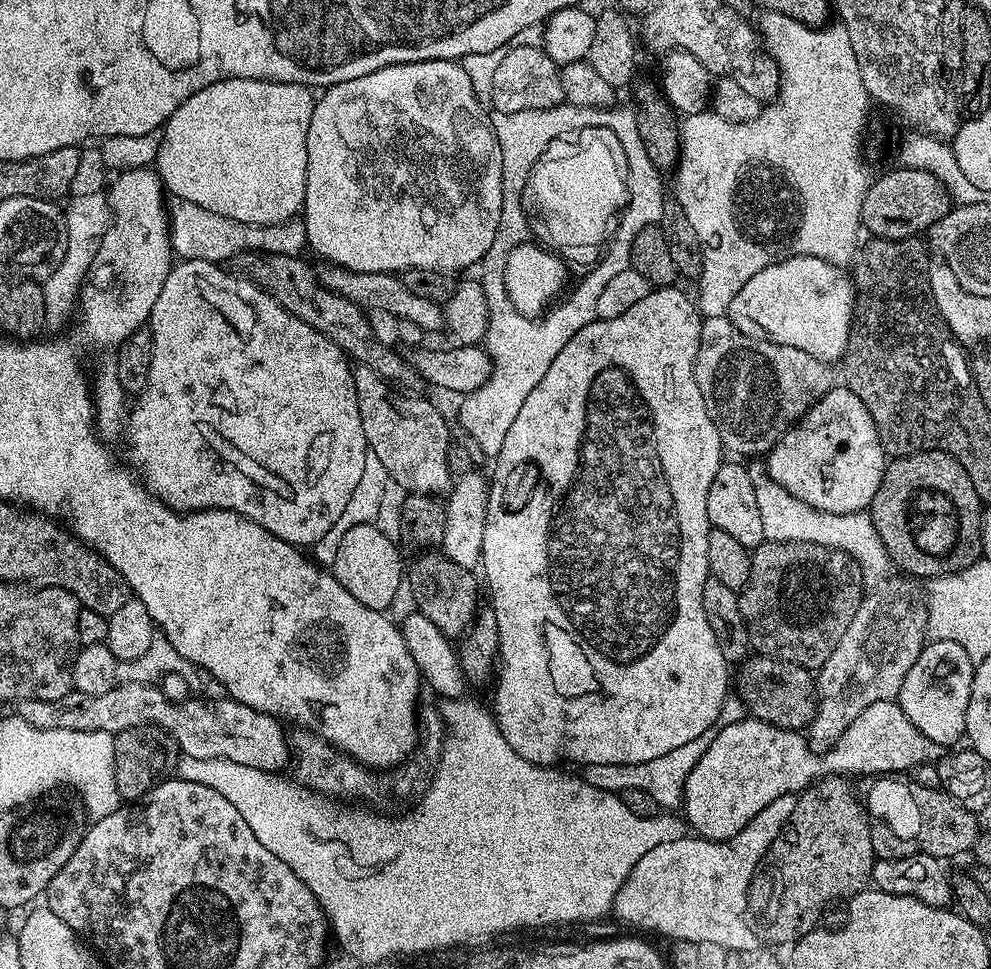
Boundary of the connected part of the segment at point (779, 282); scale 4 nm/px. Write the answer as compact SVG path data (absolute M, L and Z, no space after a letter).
M791 256L758 270L734 294L726 315L744 336L801 348L815 360L833 362L843 357L848 345L855 304L856 290L843 267L813 256Z

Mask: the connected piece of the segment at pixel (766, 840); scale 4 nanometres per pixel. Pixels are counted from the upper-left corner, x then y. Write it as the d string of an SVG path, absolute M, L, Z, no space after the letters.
M779 796L766 806L748 825L729 840L701 840L695 834L685 834L674 842L662 842L654 846L630 870L622 890L618 890L614 905L615 915L620 915L628 924L644 932L657 932L669 936L669 941L685 940L695 944L714 942L714 946L727 948L729 952L754 950L758 947L758 933L748 915L748 887L752 876L760 866L760 860L768 847L778 838L786 826L790 814L794 814L796 796Z

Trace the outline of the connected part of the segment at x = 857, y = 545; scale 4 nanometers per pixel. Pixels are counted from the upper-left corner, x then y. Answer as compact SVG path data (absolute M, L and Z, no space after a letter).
M753 467L751 474L758 494L758 510L762 513L762 530L765 540L801 540L830 546L850 554L850 558L858 562L865 577L884 578L889 575L888 551L878 530L872 525L871 515L867 511L841 512L840 514L819 512L817 508L803 504L801 500L784 491L780 484L775 484L763 467Z

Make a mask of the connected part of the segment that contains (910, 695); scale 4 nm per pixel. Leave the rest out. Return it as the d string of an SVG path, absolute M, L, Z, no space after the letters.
M928 640L918 654L914 666L900 683L898 703L901 710L930 738L930 742L941 746L956 746L965 739L966 706L970 706L970 686L974 662L958 642Z

